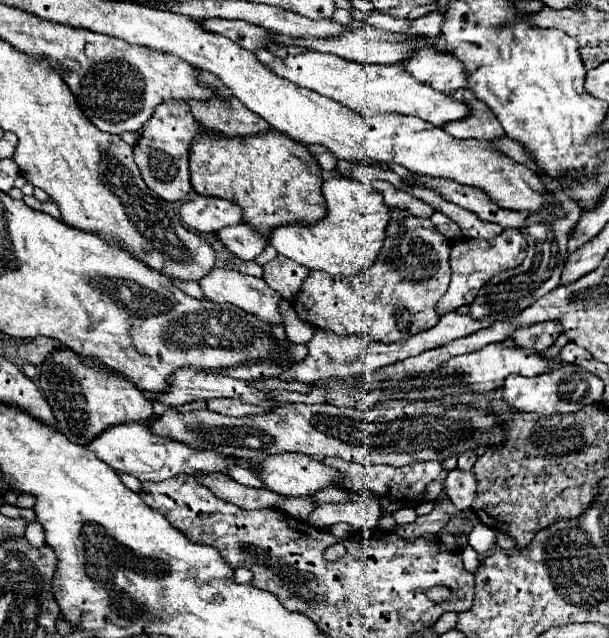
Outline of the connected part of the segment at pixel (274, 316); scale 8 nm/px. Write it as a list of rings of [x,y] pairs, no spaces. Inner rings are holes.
[[[213,266],[201,280],[199,280],[199,286],[205,294],[207,300],[213,300],[213,302],[229,302],[245,312],[251,312],[251,314],[257,314],[257,318],[269,322],[269,324],[281,324],[281,316],[279,316],[279,310],[277,310],[277,304],[281,300],[281,296],[269,288],[265,284],[263,278],[255,278],[255,276],[245,276],[237,270],[229,270],[229,268],[217,268]]]

